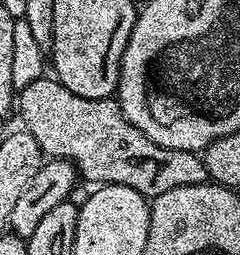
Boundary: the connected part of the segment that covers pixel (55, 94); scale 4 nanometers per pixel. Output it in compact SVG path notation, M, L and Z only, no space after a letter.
M45 76L19 91L18 114L19 110L23 129L38 140L40 151L48 158L71 162L85 183L134 188L151 200L162 196L162 192L170 192L170 188L209 181L208 169L197 151L154 144L150 136L126 120L115 97L74 96L55 77Z

